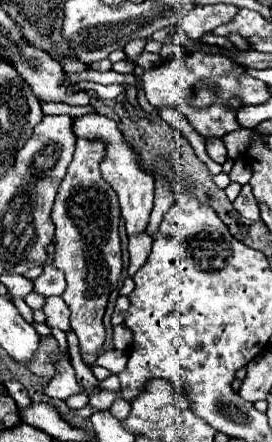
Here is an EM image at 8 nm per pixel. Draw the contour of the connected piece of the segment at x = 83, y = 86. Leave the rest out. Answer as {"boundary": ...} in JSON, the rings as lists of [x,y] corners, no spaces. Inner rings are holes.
{"boundary":[[[83,81],[76,84],[77,90],[94,90],[100,98],[113,99],[120,93],[125,92],[125,86],[122,84],[102,85],[90,81]]]}

